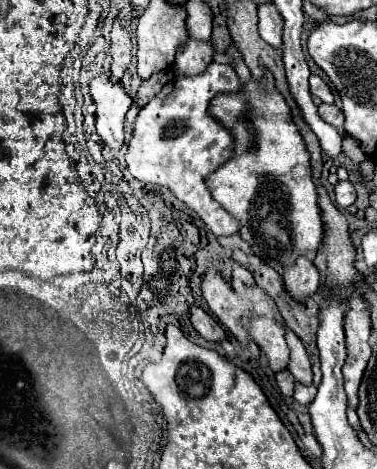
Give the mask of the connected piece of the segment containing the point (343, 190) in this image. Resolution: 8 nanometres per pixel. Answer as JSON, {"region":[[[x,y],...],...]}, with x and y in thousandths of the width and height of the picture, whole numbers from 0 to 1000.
{"region":[[[910,384],[910,388],[894,388],[889,397],[889,431],[894,431],[894,443],[915,448],[926,443],[936,431],[942,431],[942,397],[926,388],[926,384]]]}

